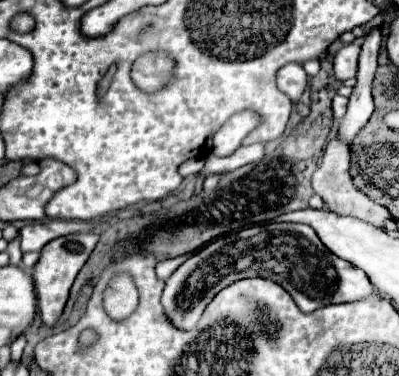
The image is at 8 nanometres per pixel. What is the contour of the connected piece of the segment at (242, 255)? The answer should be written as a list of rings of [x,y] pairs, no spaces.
[[[268,222],[268,224],[258,224],[258,226],[250,226],[246,228],[246,232],[238,232],[238,238],[232,238],[232,248],[200,248],[198,252],[194,252],[168,280],[166,280],[166,288],[162,294],[162,306],[166,310],[166,314],[170,316],[170,320],[174,322],[174,326],[182,328],[182,330],[192,330],[196,326],[196,322],[200,320],[204,308],[208,306],[208,302],[228,284],[242,280],[242,278],[252,278],[252,276],[260,276],[260,278],[270,278],[274,282],[278,282],[298,304],[298,308],[302,312],[314,312],[322,306],[328,304],[342,304],[342,302],[358,302],[368,298],[370,294],[376,292],[376,288],[372,286],[372,282],[368,280],[368,276],[352,266],[346,260],[336,258],[318,238],[316,232],[306,226],[306,224],[288,224],[288,222]]]

